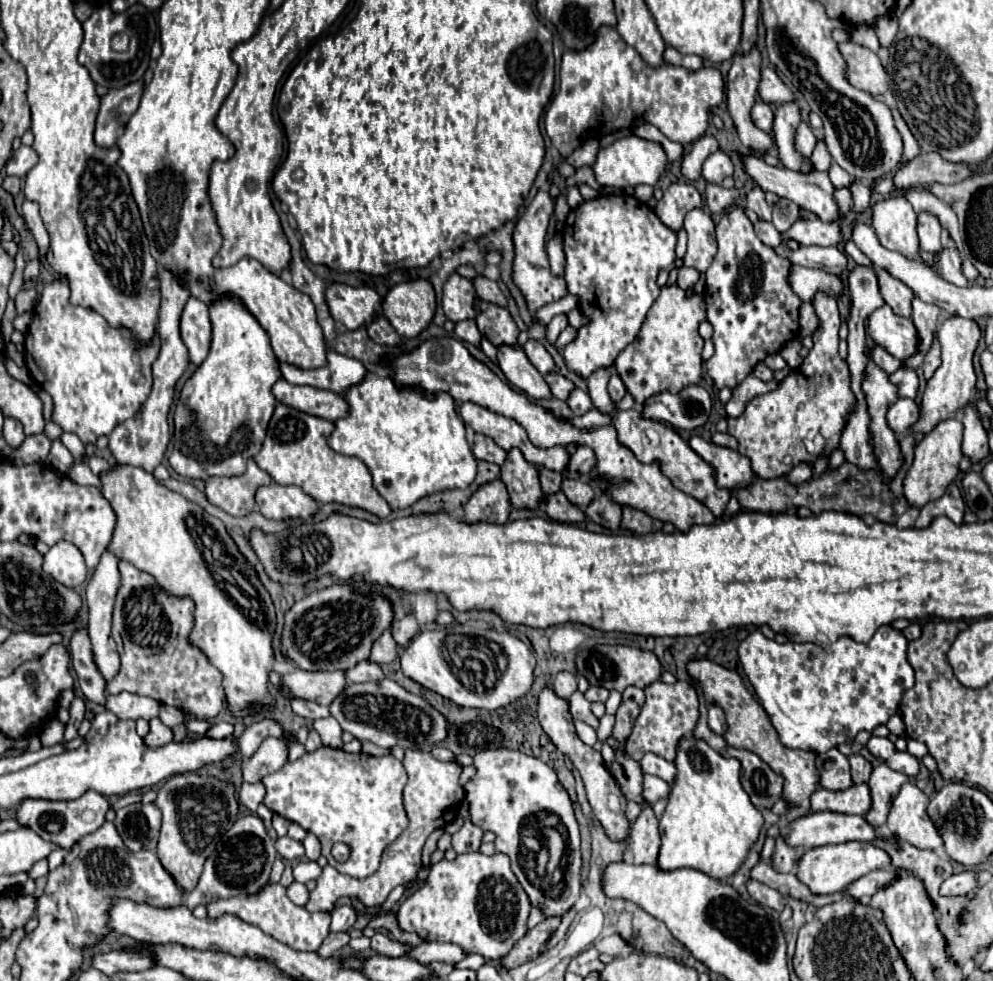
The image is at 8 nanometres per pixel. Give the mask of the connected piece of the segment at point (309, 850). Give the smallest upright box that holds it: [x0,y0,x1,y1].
[303,835,321,861]

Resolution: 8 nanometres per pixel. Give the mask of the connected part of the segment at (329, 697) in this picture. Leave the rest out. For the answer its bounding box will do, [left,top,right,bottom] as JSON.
[283,671,347,707]

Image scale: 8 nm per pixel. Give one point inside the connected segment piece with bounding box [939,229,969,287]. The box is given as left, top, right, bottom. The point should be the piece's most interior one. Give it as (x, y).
(950, 263)

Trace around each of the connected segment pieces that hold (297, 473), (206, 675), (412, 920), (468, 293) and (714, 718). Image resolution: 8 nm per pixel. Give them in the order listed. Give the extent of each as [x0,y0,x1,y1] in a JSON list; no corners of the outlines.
[[255,403,391,519],[107,561,223,719],[397,853,531,961],[443,273,479,321],[709,705,727,735]]

